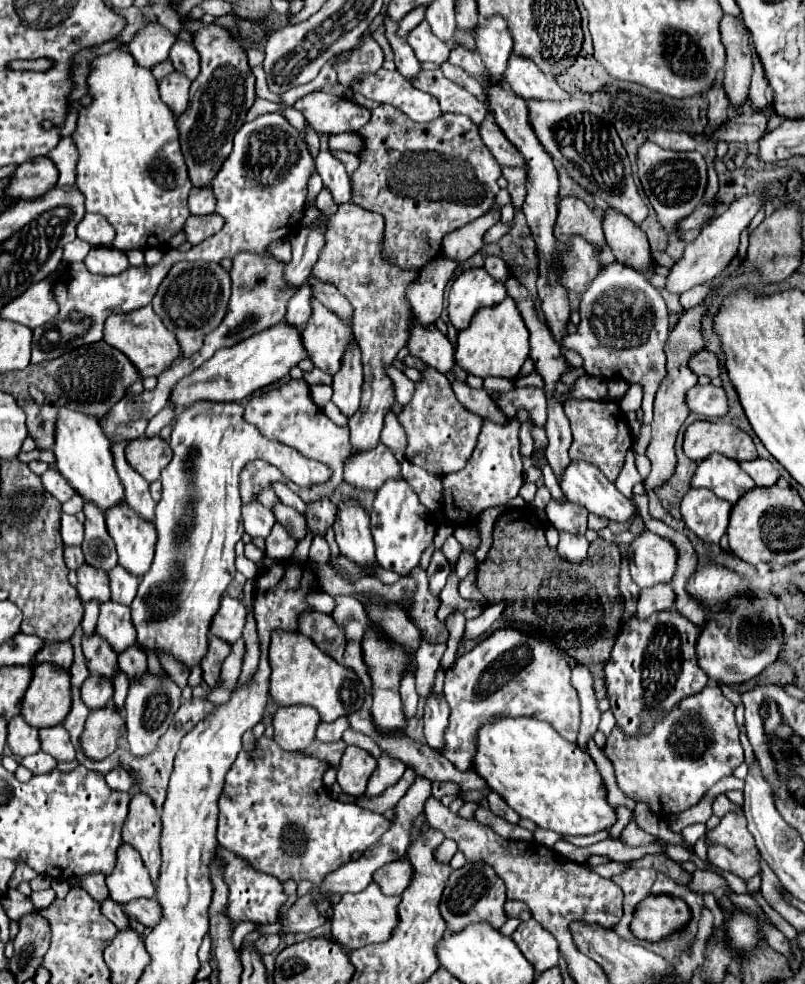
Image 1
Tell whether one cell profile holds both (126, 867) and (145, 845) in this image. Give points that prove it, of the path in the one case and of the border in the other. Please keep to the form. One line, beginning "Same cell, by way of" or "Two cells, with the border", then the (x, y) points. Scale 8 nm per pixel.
Two cells, with the border (122, 845), (132, 846), (138, 851), (141, 855), (143, 866), (146, 866), (154, 883)

